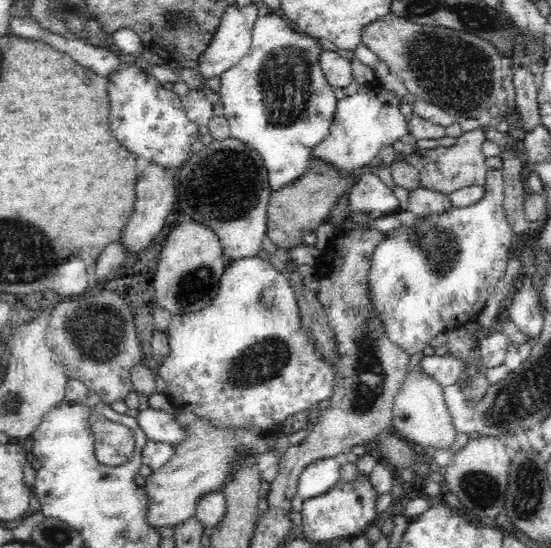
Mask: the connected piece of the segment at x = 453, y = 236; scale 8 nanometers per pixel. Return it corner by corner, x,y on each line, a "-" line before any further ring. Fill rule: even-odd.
489,168
484,188
486,188
486,191
483,198
479,202
465,208
451,207
441,214
432,214
425,220
417,220
417,218
410,215
402,215
400,218
401,224
394,228
393,231
388,232
386,239
375,247
376,251
372,254
371,272
369,272
369,289
372,290
373,306
376,306
377,317
385,316
385,328
389,328
389,341
393,340
393,344
401,344
401,349
405,348
407,353
411,354
411,357
427,348
440,332
448,333
453,328
465,326
468,322
475,322
481,310
485,307
487,300
497,290
497,284
505,276
513,234
511,234
512,228
508,223
505,209
503,209
504,178
502,171

